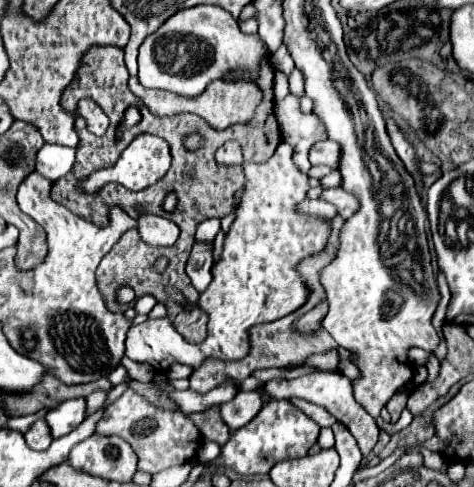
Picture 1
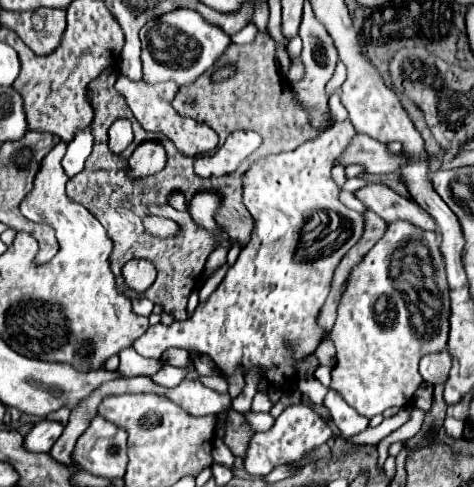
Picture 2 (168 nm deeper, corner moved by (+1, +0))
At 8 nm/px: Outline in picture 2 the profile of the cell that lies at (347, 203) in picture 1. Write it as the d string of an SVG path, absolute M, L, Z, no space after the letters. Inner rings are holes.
M370 183L364 189L358 189L356 197L366 205L366 209L374 211L376 215L380 215L386 221L408 219L426 231L436 231L434 219L422 207L418 207L418 203L414 203L406 197L400 197L386 185Z

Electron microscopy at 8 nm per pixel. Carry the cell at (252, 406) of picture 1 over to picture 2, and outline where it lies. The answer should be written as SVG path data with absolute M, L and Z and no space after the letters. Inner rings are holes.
M252 409L244 411L242 417L246 419L246 423L248 423L254 431L264 431L264 429L268 429L268 427L274 423L274 417L272 417L270 413L256 413L256 411L252 411Z

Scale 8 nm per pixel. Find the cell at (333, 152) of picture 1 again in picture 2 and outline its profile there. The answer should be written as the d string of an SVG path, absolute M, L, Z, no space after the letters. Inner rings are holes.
M356 135L354 141L350 141L350 147L342 153L342 159L338 159L338 165L358 165L364 171L364 179L370 179L374 175L392 173L396 171L404 159L400 155L390 155L386 151L384 143L378 143L376 139L370 139L366 135Z

